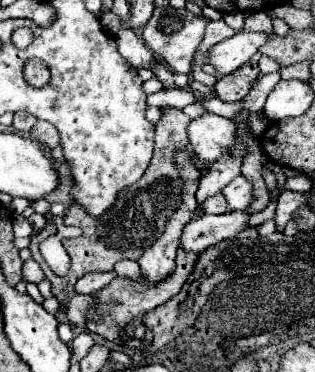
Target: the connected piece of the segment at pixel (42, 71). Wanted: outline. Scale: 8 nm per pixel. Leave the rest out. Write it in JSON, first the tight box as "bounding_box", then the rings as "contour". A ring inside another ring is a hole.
{"bounding_box":[23,59,49,85],"contour":[[[39,59],[25,61],[23,73],[25,73],[25,81],[29,81],[29,85],[47,85],[47,81],[49,81],[49,69]]]}

